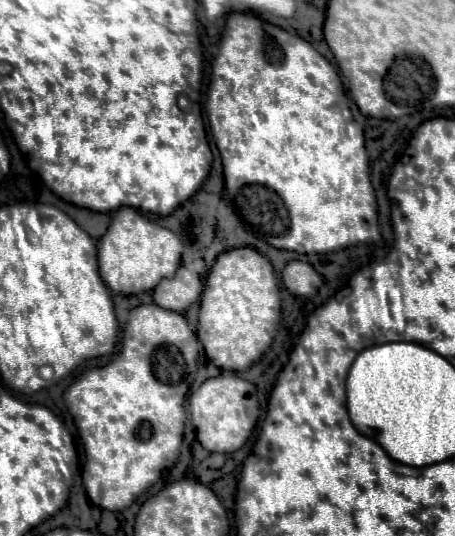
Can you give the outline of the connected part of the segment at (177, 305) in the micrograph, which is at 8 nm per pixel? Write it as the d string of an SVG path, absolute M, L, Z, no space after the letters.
M182 265L172 279L162 279L162 283L158 283L158 287L152 291L152 299L160 307L184 313L192 303L200 301L200 293L200 275Z

